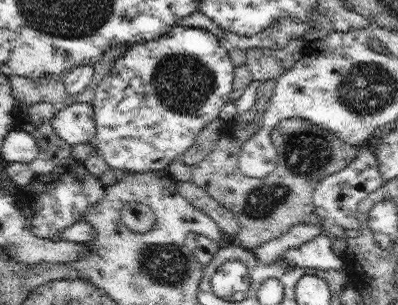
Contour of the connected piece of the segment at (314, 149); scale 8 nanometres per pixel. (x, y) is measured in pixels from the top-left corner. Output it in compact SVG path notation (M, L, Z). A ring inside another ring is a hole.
M290 118L278 123L272 134L274 147L277 149L277 165L270 179L226 179L226 189L238 195L210 195L218 203L225 205L241 223L239 233L233 236L240 246L253 251L264 242L274 241L296 224L321 225L314 202L313 193L322 179L338 174L357 156L358 147L350 146L332 135L330 131L318 127L312 121ZM246 207L260 209L246 209Z

